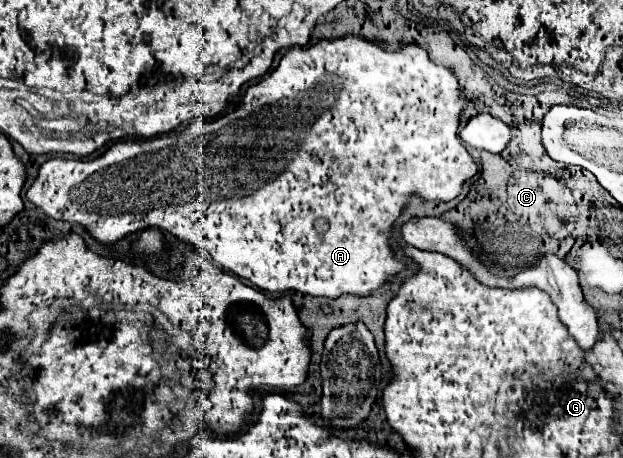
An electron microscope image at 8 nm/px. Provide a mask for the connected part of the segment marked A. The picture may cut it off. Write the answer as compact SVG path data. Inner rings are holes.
M362 36L322 40L314 46L295 46L282 56L279 66L274 71L247 89L241 103L244 114L236 120L223 120L223 116L212 122L196 120L180 132L172 132L152 140L116 142L104 154L88 160L50 158L44 164L40 164L38 174L26 192L26 198L38 208L42 208L50 218L82 224L90 232L90 236L94 236L102 244L114 244L124 234L154 226L160 228L162 232L174 234L178 240L190 242L196 250L208 252L214 258L214 262L220 264L224 270L250 280L256 288L264 292L296 290L312 296L338 298L342 294L366 294L366 292L370 294L380 284L384 284L390 274L396 274L404 268L400 262L394 260L388 248L390 246L388 238L390 238L390 228L396 222L402 208L408 204L410 194L418 194L424 200L446 202L456 198L462 190L462 184L478 172L476 162L472 160L462 140L458 138L458 118L460 112L464 110L464 100L458 88L458 80L452 70L434 64L428 58L426 50L422 50L420 46L404 46L396 52L384 52L378 44L372 44ZM320 218L328 222L326 232L318 232L314 226L314 222Z

